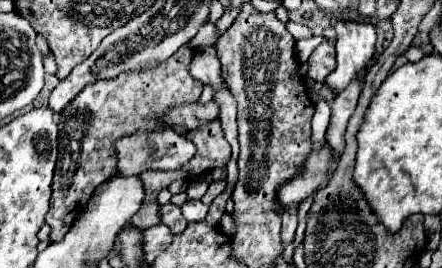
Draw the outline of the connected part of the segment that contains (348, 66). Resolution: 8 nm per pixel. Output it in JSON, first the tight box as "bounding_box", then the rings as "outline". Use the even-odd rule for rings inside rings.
{"bounding_box":[327,21,375,95],"outline":[[[333,21],[337,31],[337,67],[327,75],[327,87],[339,95],[369,65],[375,53],[375,29],[365,23]]]}

